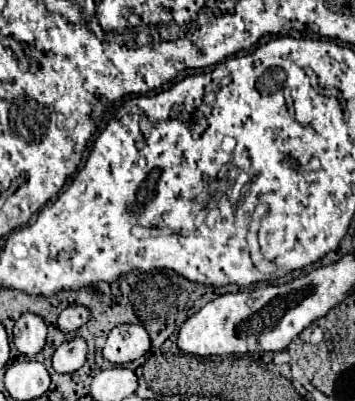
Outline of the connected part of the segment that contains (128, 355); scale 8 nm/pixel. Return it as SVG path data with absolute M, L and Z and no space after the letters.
M140 323L118 325L108 333L102 355L106 361L114 365L124 365L142 357L148 349L150 349L150 339Z

